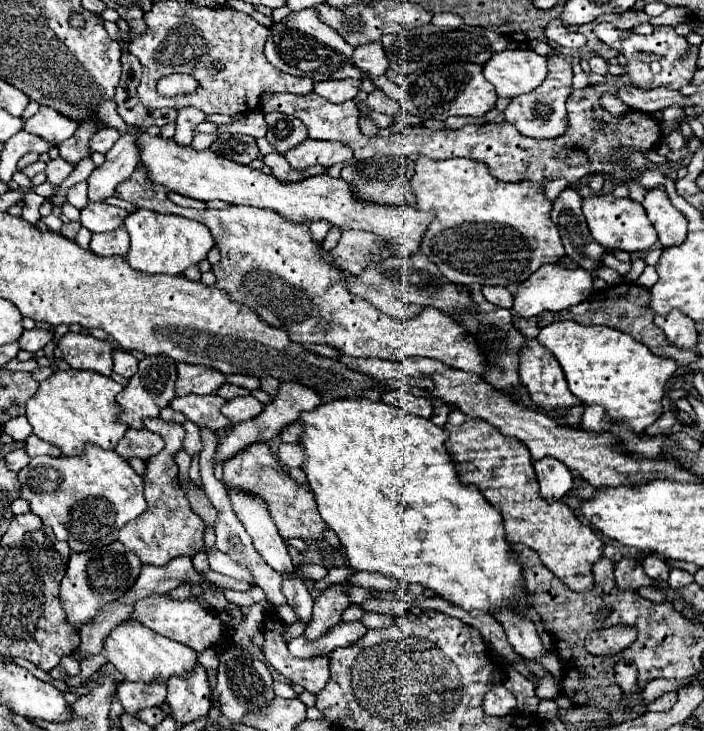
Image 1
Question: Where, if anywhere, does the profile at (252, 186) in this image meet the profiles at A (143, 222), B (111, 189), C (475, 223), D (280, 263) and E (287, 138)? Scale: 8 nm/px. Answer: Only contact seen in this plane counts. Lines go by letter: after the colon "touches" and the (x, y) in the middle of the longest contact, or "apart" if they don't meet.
A: apart
B: touches (137, 142)
C: touches (428, 225)
D: touches (271, 209)
E: apart

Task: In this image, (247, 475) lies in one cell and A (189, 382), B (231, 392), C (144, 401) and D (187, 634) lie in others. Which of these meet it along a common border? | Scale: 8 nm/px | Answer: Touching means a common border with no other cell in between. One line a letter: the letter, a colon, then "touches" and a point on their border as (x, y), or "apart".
A: apart
B: apart
C: apart
D: apart

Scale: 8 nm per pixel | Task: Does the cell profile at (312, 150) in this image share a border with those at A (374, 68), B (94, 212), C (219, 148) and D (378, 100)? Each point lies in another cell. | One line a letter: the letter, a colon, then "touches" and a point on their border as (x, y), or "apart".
A: apart
B: apart
C: apart
D: apart

